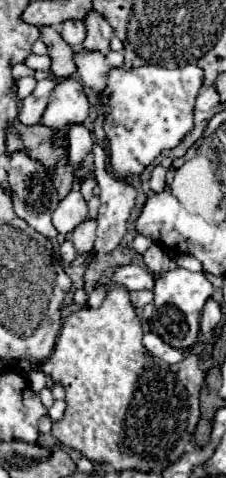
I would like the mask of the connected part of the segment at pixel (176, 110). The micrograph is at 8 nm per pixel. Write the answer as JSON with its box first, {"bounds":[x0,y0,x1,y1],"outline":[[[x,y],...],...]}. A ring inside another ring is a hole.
{"bounds":[99,65,203,179],"outline":[[[145,65],[135,69],[111,69],[107,75],[107,91],[99,109],[103,111],[103,147],[107,151],[107,167],[115,179],[135,179],[155,157],[167,149],[175,149],[193,131],[193,111],[199,89],[203,87],[203,71],[195,65],[181,69],[163,69]]]}

